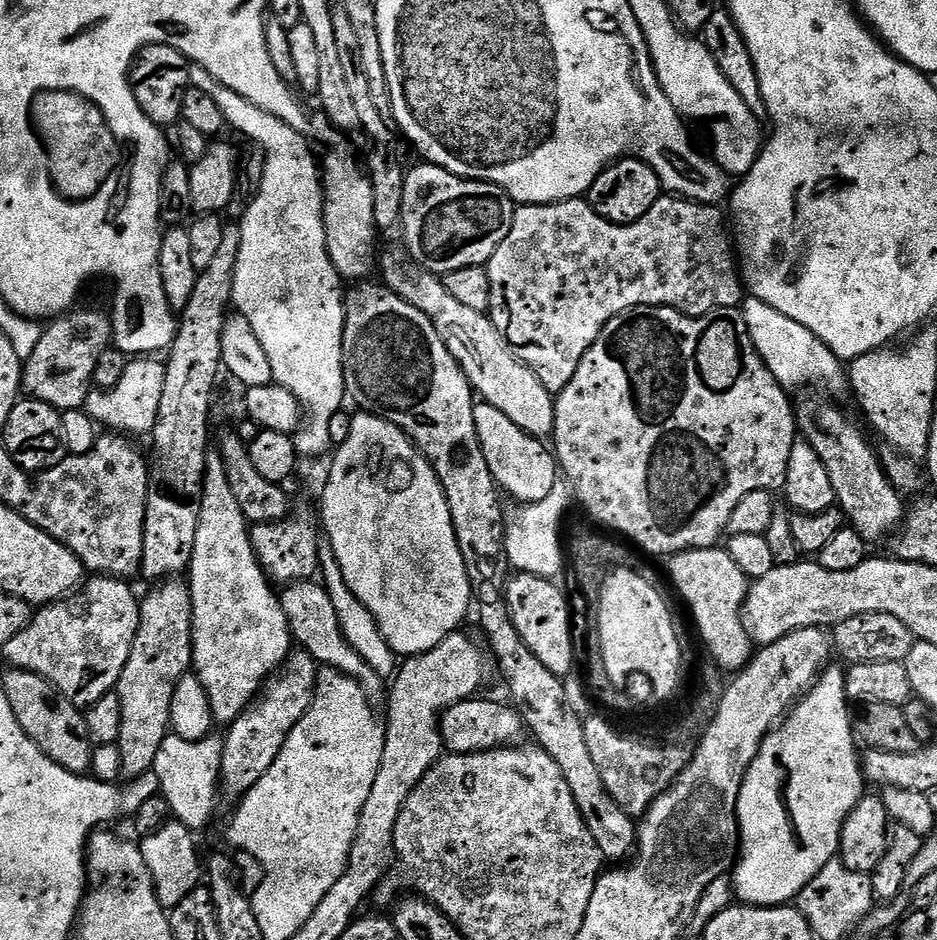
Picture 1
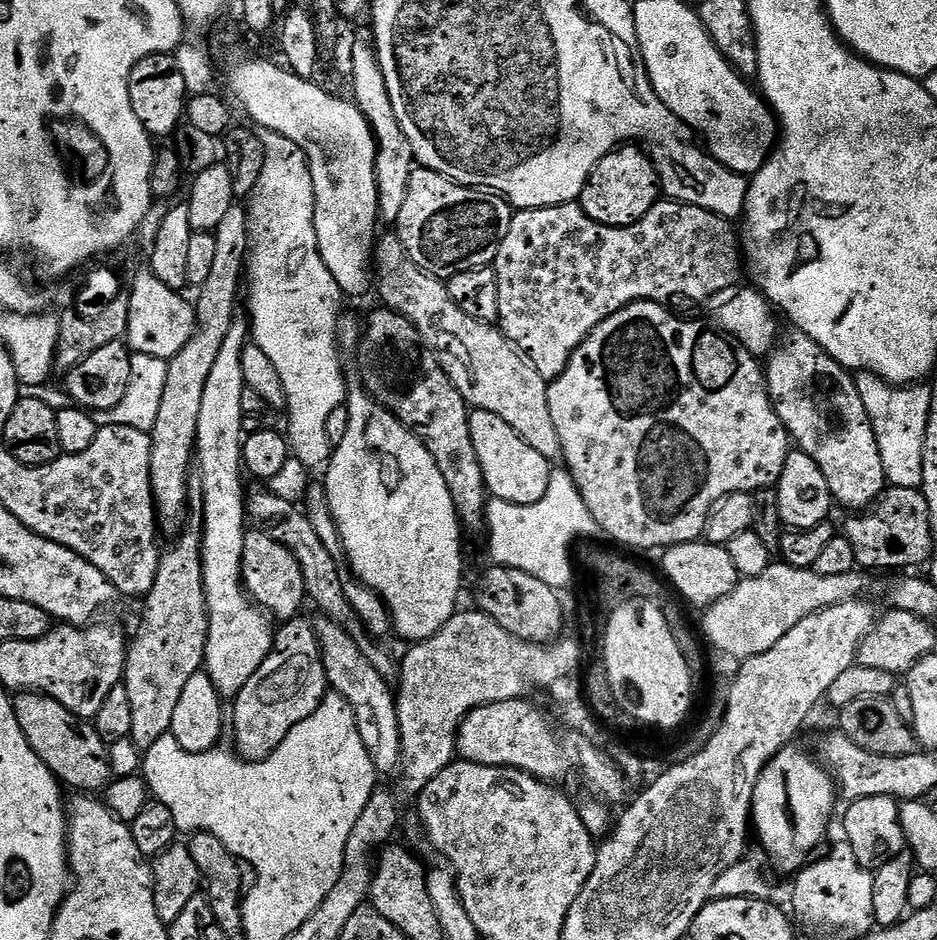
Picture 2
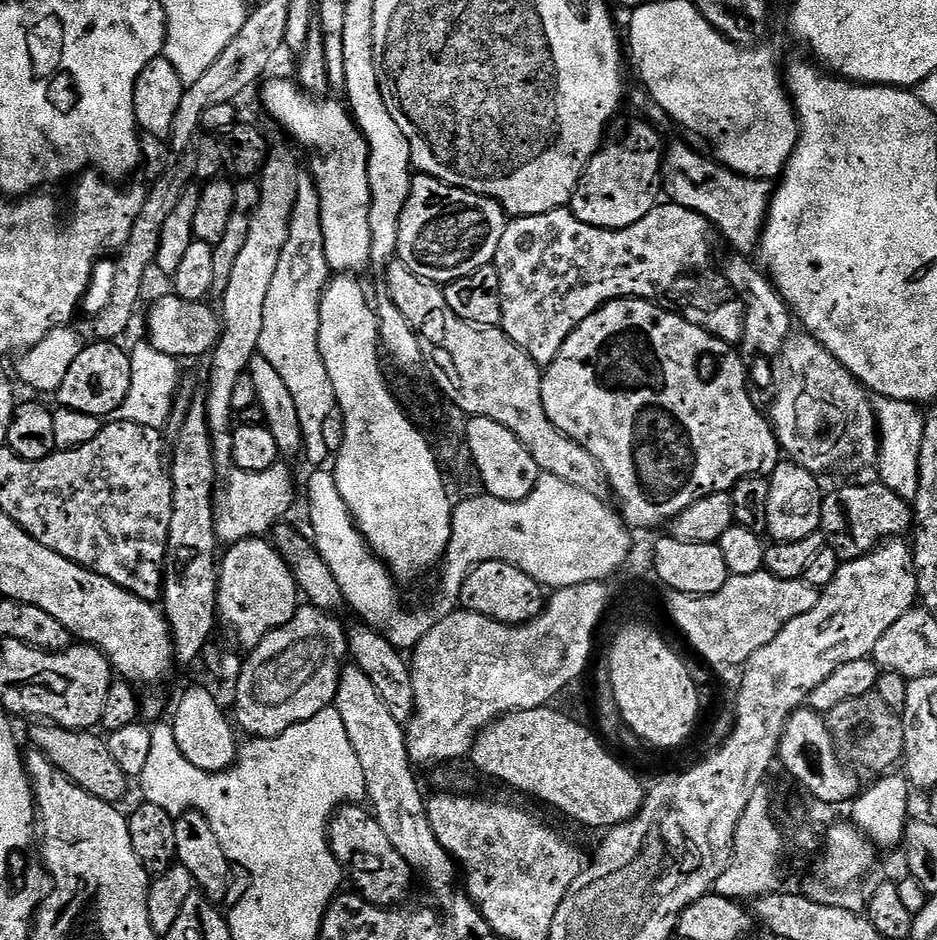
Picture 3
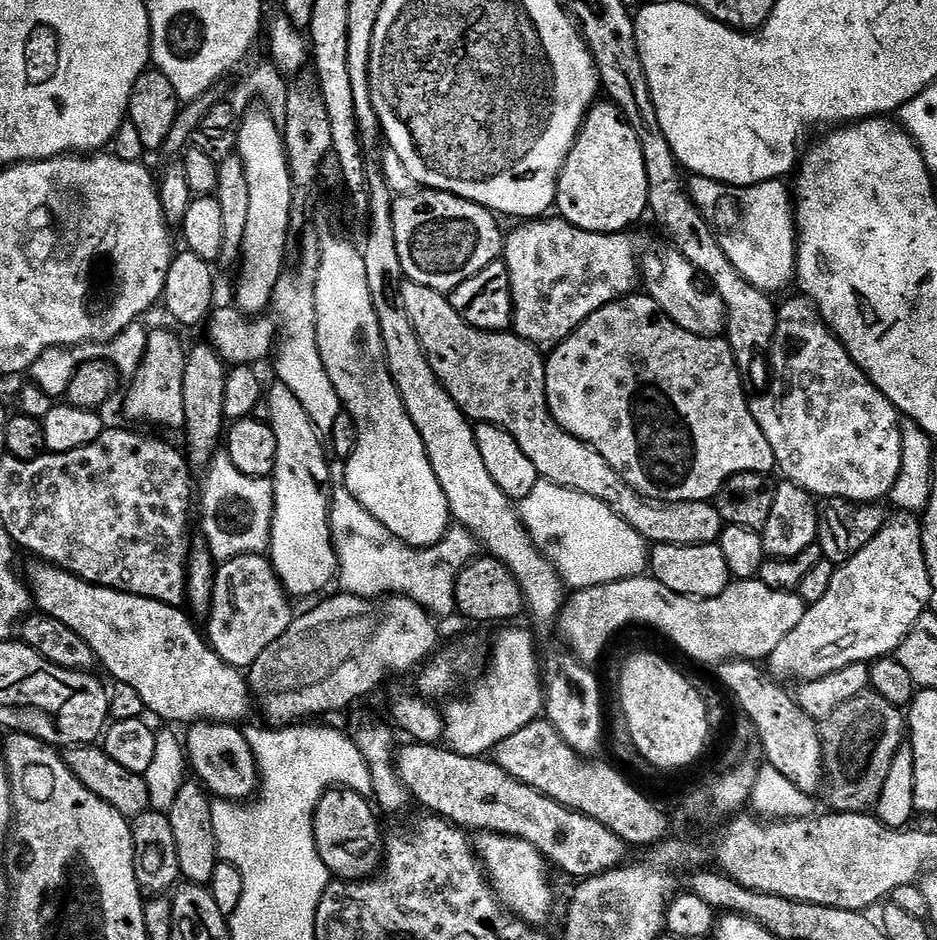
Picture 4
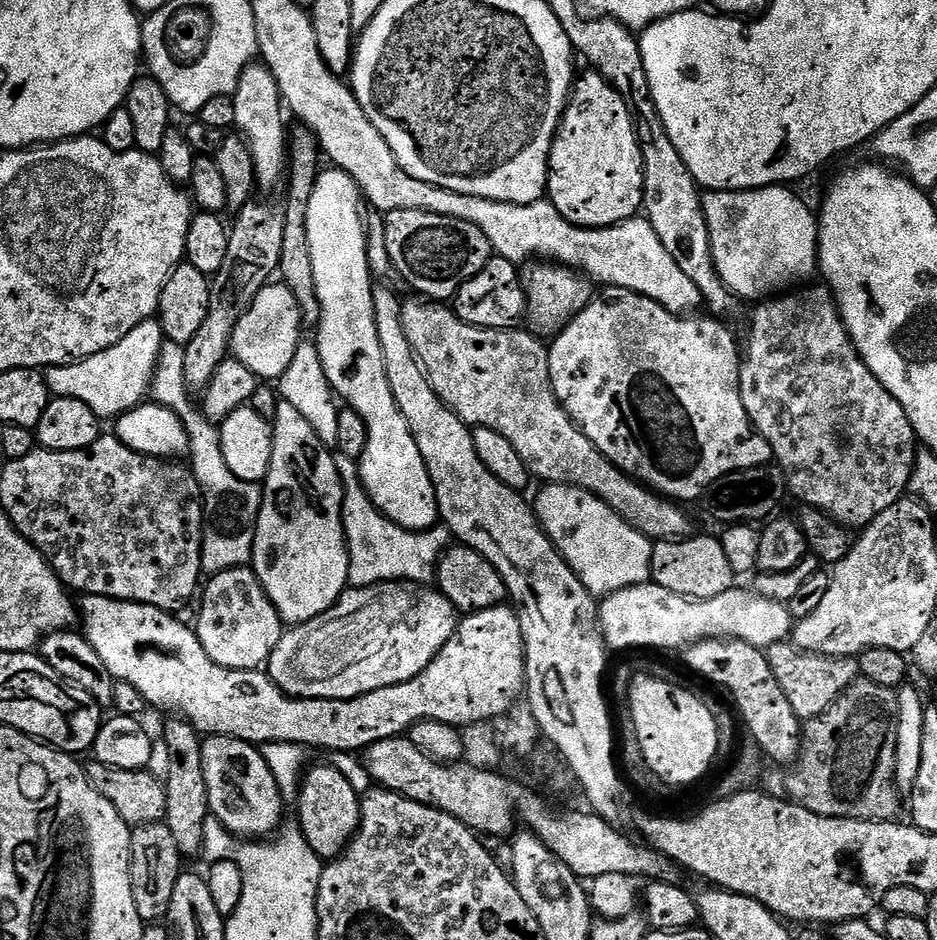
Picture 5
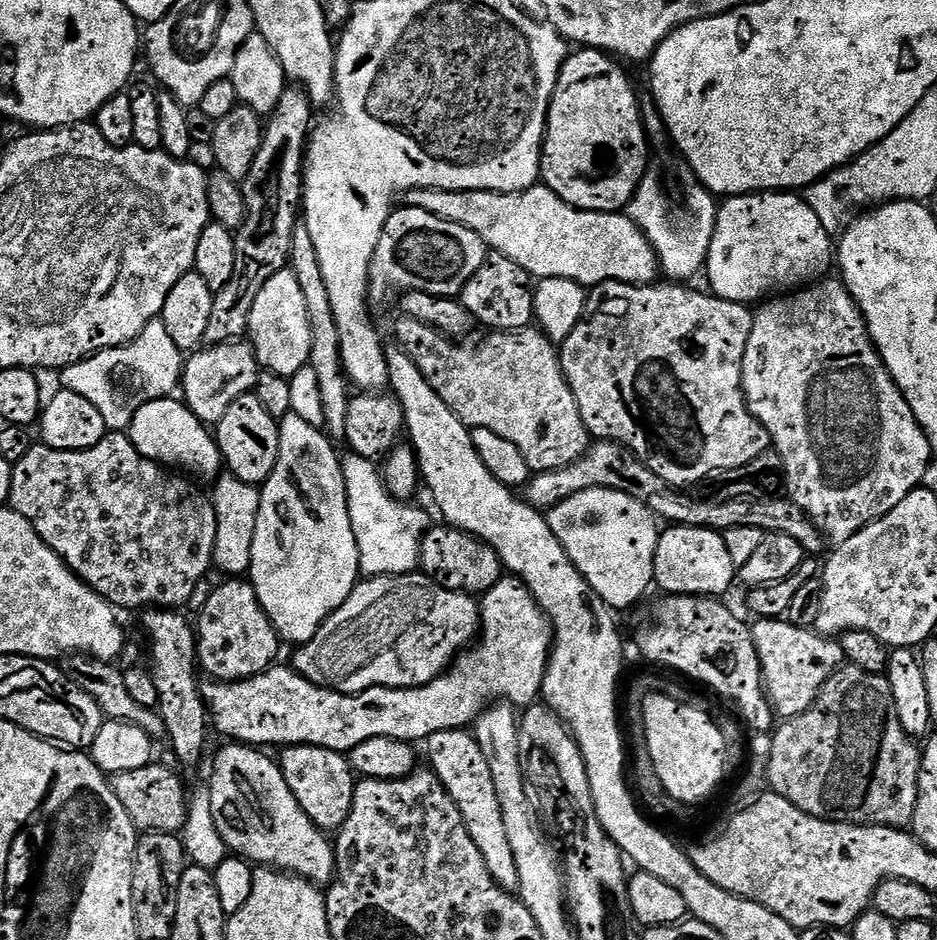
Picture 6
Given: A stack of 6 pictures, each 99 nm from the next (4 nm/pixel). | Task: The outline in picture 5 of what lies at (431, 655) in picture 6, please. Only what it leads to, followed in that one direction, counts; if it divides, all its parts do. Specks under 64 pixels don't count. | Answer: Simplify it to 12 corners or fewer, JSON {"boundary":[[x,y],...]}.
{"boundary":[[412,580],[349,587],[285,631],[288,696],[353,700],[426,670],[457,608]]}

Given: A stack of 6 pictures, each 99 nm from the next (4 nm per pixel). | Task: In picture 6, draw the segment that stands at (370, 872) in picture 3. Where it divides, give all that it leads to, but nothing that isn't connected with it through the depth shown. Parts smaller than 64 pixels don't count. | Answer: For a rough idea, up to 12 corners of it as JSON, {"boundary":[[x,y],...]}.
{"boundary":[[309,744],[278,763],[298,806],[339,833],[358,783],[349,757]]}

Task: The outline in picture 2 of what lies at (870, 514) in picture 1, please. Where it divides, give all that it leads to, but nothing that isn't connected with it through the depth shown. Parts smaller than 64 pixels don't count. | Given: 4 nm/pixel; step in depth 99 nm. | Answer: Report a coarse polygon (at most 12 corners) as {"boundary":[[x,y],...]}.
{"boundary":[[792,330],[766,364],[772,409],[833,501],[884,493],[853,373]]}

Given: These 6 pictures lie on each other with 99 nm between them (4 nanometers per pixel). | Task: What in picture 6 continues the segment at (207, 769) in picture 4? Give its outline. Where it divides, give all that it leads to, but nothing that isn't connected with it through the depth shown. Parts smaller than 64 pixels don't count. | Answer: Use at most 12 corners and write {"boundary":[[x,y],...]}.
{"boundary":[[225,743],[212,768],[224,847],[256,866],[333,879],[334,844],[279,763]]}

